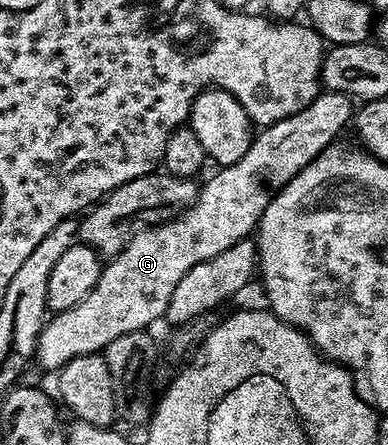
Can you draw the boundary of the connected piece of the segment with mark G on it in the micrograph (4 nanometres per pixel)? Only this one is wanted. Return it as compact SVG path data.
M323 90L312 101L312 105L300 109L300 113L284 117L284 121L276 121L270 127L261 128L253 136L248 153L244 153L240 161L227 167L218 167L215 175L206 184L203 182L199 186L198 198L188 210L170 223L150 225L137 232L124 250L103 266L100 277L92 293L88 293L88 297L84 297L84 301L80 301L80 305L72 309L57 312L43 326L38 335L36 363L46 371L57 373L68 361L81 355L105 352L106 346L116 341L116 337L124 337L124 333L133 331L145 331L151 326L149 323L161 320L168 309L168 301L172 301L172 293L184 277L184 273L200 265L200 261L208 261L208 257L224 253L224 249L236 245L236 241L251 238L275 194L281 191L288 181L292 181L292 177L301 173L325 147L335 142L345 127L347 130L355 111L355 104L349 95L341 95L339 91Z

